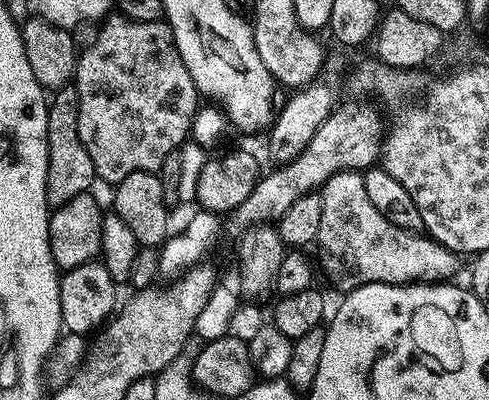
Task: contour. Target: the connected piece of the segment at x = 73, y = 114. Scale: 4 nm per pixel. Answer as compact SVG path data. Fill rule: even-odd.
M72 85L57 88L48 103L48 181L46 182L46 201L51 208L72 201L72 197L87 194L90 182L96 176L92 157L80 141L80 97Z

